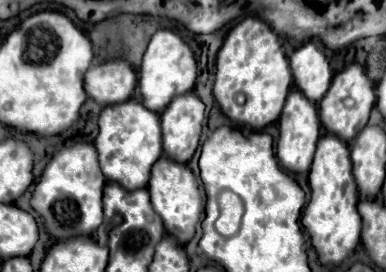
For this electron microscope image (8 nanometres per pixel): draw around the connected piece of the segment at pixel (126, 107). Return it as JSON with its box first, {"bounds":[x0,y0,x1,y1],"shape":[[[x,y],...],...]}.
{"bounds":[94,100,162,190],"shape":[[[136,100],[116,104],[116,108],[104,108],[98,118],[98,136],[94,146],[100,154],[100,168],[108,182],[118,182],[124,190],[144,188],[150,180],[152,164],[162,156],[160,116],[148,112],[148,108]]]}

